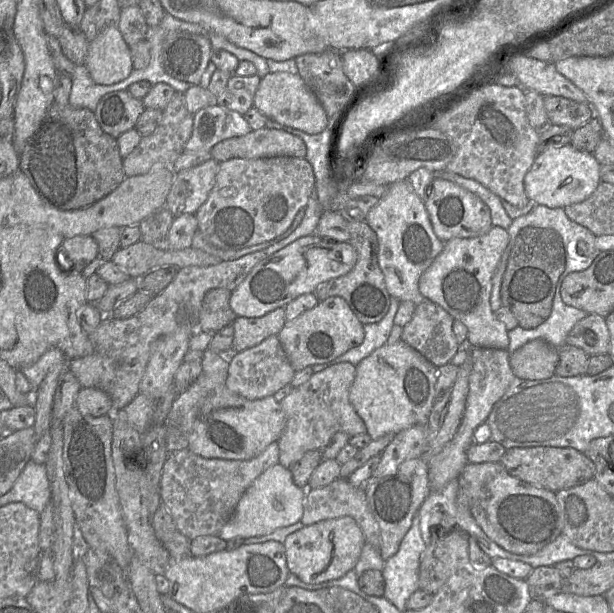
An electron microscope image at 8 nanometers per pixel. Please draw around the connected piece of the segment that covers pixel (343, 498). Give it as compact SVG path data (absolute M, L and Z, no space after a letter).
M338 478L322 488L306 489L304 511L300 520L304 526L308 526L322 520L334 519L343 516L352 517L360 527L364 535L365 542L379 550L379 525L371 512L364 486L356 487L353 486L348 479Z

